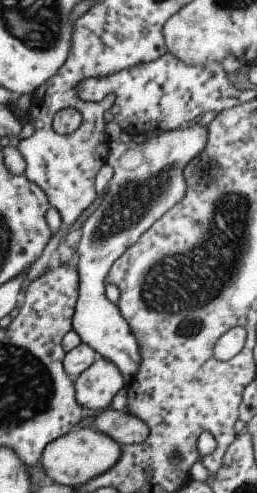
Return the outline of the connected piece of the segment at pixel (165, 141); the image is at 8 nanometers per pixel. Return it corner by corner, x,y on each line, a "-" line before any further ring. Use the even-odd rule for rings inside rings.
200,122
182,130
174,129
169,132
160,132
147,140
137,143
133,140
123,143
119,140
110,141
110,150
107,163
113,168
114,173
107,184
107,193
99,207
85,220
81,227
82,236
77,248
78,260
75,264
79,274
79,296
73,315
72,332
77,333
81,343
88,344
95,352
99,352
107,360
111,360
121,370
125,384
137,376
137,368
141,364
139,346
133,338
130,326
121,314
118,304
111,302
105,295
105,278
113,268
115,260
119,260
126,249
135,244
144,232
147,232
161,216
165,216
174,204
179,204
187,194
185,182
185,166
195,160
201,152
205,152
209,140
209,126
202,126

